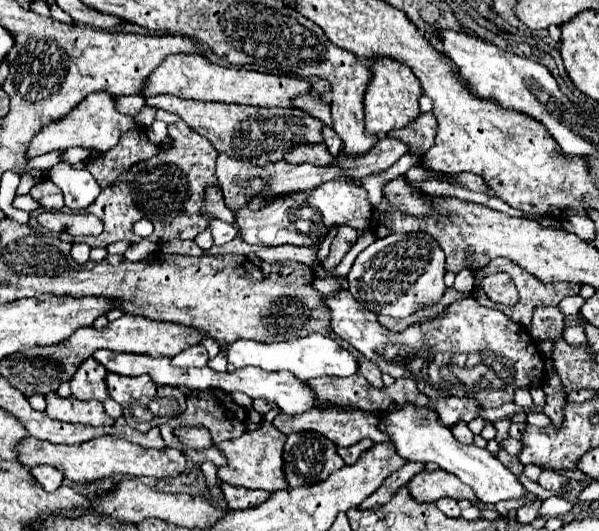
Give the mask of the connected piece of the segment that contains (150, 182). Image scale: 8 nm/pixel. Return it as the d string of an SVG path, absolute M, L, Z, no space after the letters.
M182 120L168 126L168 136L170 140L174 140L172 146L162 146L162 150L154 158L134 164L112 186L104 188L100 196L90 204L90 214L96 214L100 216L100 220L104 220L104 232L98 238L73 238L68 233L59 233L59 238L72 244L86 243L92 248L106 248L108 244L118 240L138 242L140 238L134 238L134 234L130 232L130 222L140 218L148 218L154 224L154 232L148 236L150 242L160 244L174 238L196 238L196 234L208 226L208 216L200 212L200 204L204 188L218 182L214 176L218 152L204 136L190 130L190 126L186 126L186 122Z

